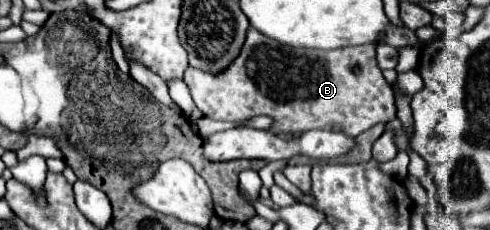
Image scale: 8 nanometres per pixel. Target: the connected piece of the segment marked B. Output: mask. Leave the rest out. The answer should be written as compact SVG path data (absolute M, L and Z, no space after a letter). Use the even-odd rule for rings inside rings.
M250 27L240 55L226 69L208 73L188 67L184 83L206 117L238 123L254 115L268 115L274 119L268 129L274 135L288 133L294 123L322 123L324 129L356 137L380 121L388 123L396 115L394 91L378 67L376 45L372 43L332 51L294 49L270 41Z

